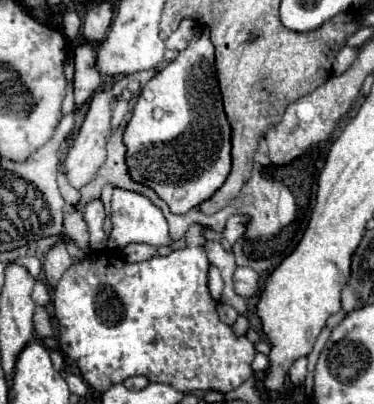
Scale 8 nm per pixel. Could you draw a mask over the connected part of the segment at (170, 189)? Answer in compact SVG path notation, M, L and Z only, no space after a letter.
M202 28L202 30L190 40L188 48L182 50L176 60L168 62L166 68L162 68L162 70L142 88L142 92L140 92L140 96L138 96L138 102L136 102L136 106L134 106L134 110L132 110L132 118L130 118L130 122L126 124L126 130L124 130L124 146L126 146L126 166L128 166L130 178L132 178L134 182L138 182L138 184L146 184L148 188L152 188L152 190L168 204L168 208L170 208L172 214L186 214L188 210L198 208L204 200L208 200L208 198L226 182L226 178L228 178L228 174L230 174L230 166L232 166L232 162L230 162L230 124L228 124L226 114L224 114L224 108L222 108L222 98L220 98L218 80L216 80L216 68L214 68L214 46L212 46L212 42L210 42L210 36L208 36L208 30L206 30L206 28Z

